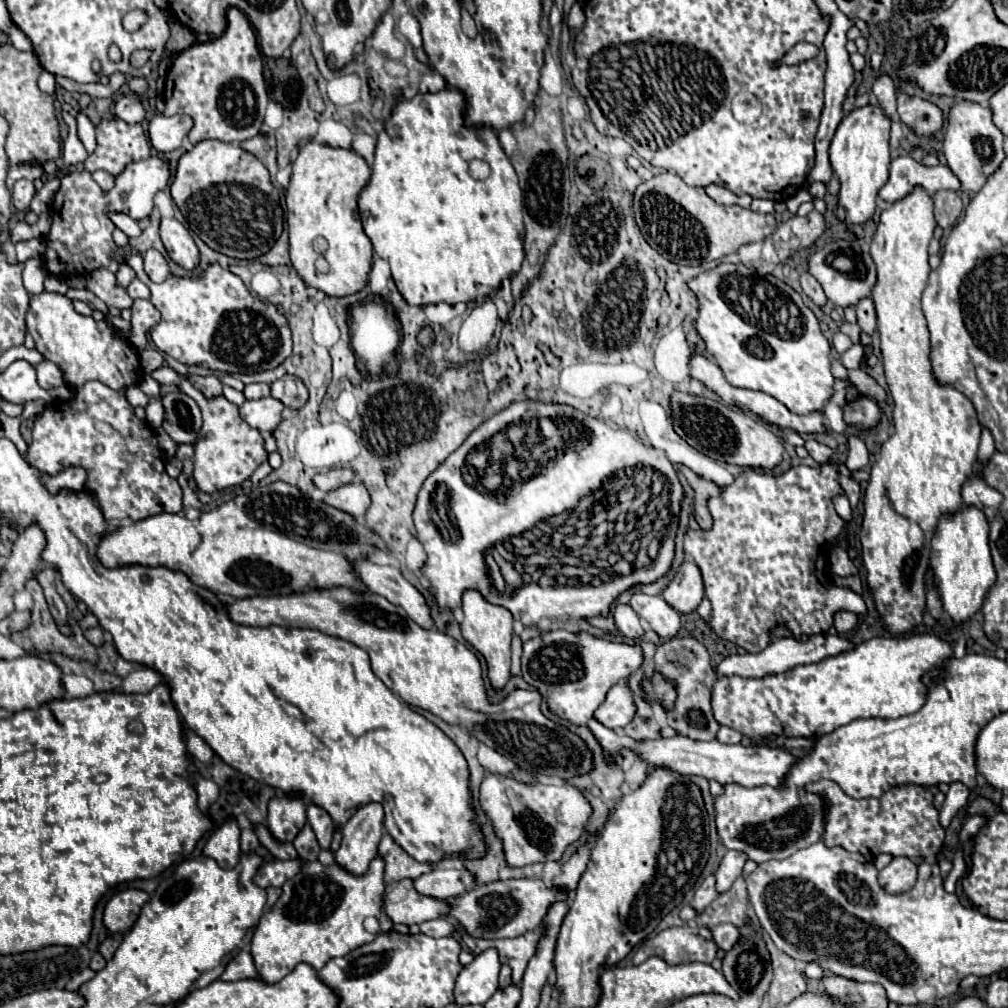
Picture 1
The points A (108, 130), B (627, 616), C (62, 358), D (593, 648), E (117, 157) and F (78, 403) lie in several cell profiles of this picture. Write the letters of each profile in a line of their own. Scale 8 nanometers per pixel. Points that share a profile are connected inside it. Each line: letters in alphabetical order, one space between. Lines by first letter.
A E
B
C
D
F

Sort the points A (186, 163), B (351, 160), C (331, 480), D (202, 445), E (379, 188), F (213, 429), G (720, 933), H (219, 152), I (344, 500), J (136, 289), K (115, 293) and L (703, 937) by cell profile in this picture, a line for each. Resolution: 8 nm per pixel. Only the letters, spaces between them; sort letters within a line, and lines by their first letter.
A H
B
C
D F
E
G
I
J
K
L

